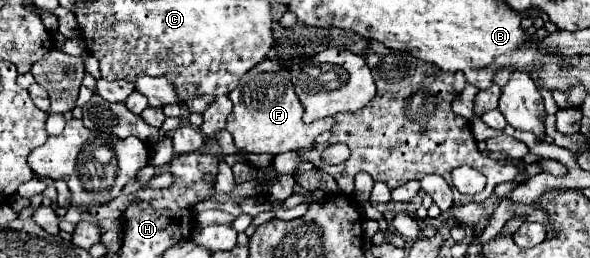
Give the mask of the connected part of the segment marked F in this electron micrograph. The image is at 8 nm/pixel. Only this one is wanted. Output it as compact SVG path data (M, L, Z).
M263 60L261 64L257 64L255 68L251 68L249 72L243 74L239 86L235 90L231 90L229 94L231 102L233 102L233 110L227 116L227 130L231 132L235 146L239 150L245 152L257 152L257 154L283 154L283 152L305 152L311 146L315 146L315 138L319 134L323 134L325 130L331 130L335 126L333 118L323 118L323 120L315 120L311 124L303 122L303 104L299 102L293 86L291 86L291 78L289 78L289 70L281 68L277 60Z

